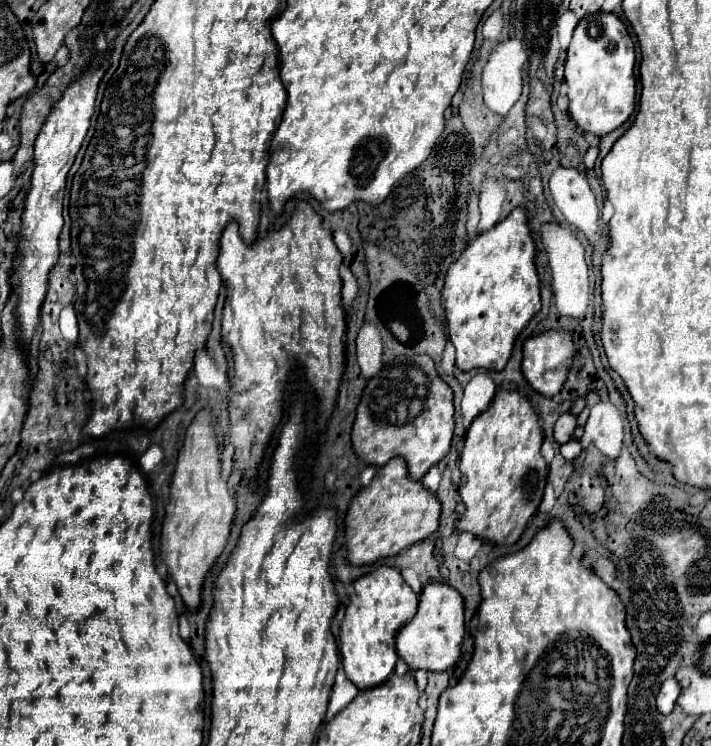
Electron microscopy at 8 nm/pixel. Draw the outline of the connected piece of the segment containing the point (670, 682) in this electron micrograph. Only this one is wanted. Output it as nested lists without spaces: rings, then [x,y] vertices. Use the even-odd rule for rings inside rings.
[[[675,677],[667,679],[663,685],[661,685],[661,691],[657,695],[657,709],[663,713],[663,715],[669,715],[677,703],[677,697],[679,697],[679,683]]]

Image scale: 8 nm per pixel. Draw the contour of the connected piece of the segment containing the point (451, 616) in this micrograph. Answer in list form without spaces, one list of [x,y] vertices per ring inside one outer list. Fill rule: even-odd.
[[[429,581],[419,595],[415,617],[397,631],[397,653],[407,661],[411,669],[445,671],[447,667],[453,667],[461,655],[459,645],[465,635],[463,613],[465,601],[455,587],[443,581]]]

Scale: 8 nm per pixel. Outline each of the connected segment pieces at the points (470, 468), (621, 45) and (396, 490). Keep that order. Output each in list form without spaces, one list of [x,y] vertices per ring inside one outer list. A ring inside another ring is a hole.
[[[499,389],[493,403],[473,419],[467,431],[467,447],[463,449],[463,455],[459,459],[459,471],[461,471],[459,495],[461,503],[465,505],[465,513],[457,521],[459,531],[471,531],[477,537],[493,541],[497,545],[513,545],[521,537],[529,517],[537,511],[543,497],[547,463],[541,455],[541,445],[543,445],[543,427],[533,405],[527,401],[527,397],[519,395],[519,391],[515,389],[511,391]]]
[[[597,11],[585,15],[575,27],[565,61],[565,83],[569,87],[569,115],[593,135],[607,135],[623,125],[635,109],[635,49],[627,27],[613,13]]]
[[[393,457],[387,465],[377,469],[373,481],[359,491],[351,501],[345,519],[345,537],[351,565],[367,565],[379,559],[397,555],[401,549],[431,537],[439,529],[441,503],[435,493],[411,479],[403,457]]]

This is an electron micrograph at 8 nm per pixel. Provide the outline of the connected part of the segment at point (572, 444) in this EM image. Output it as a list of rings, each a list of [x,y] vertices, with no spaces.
[[[569,439],[565,445],[561,445],[561,455],[569,461],[573,461],[575,457],[579,457],[583,451],[583,445],[579,439]]]

